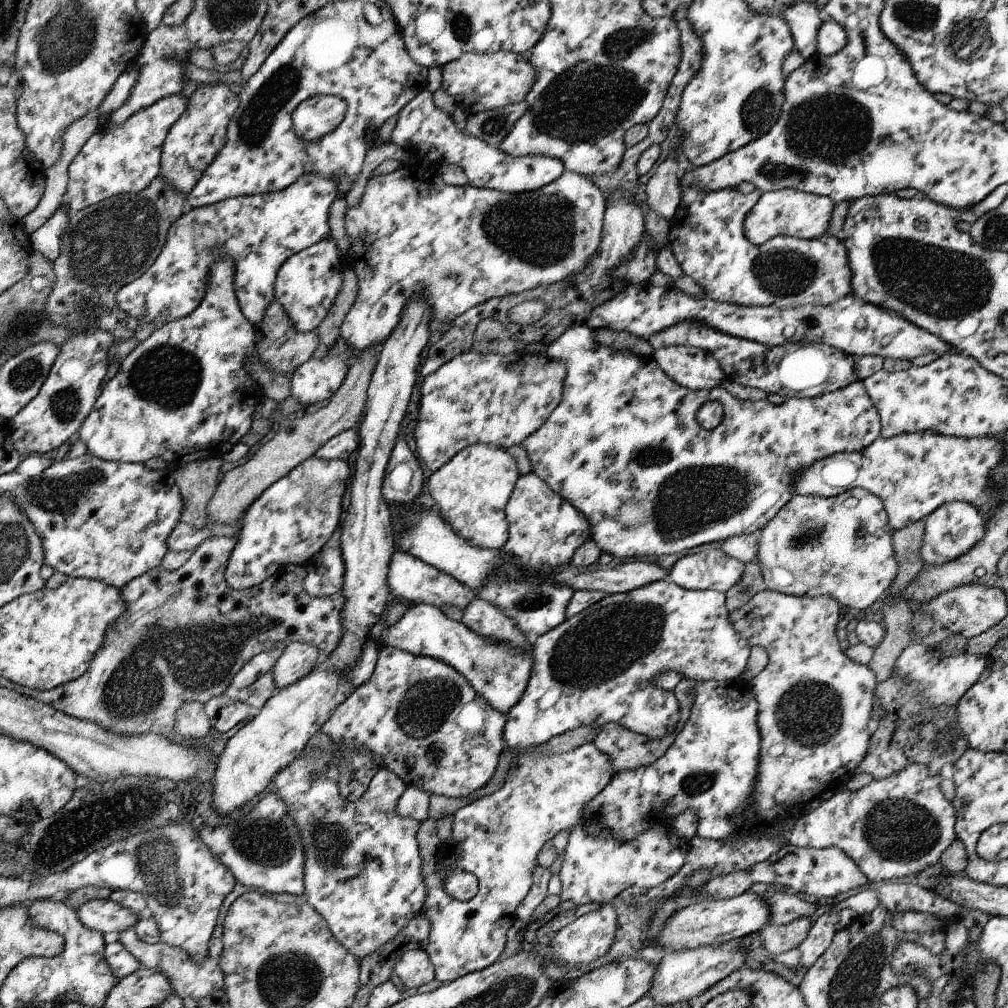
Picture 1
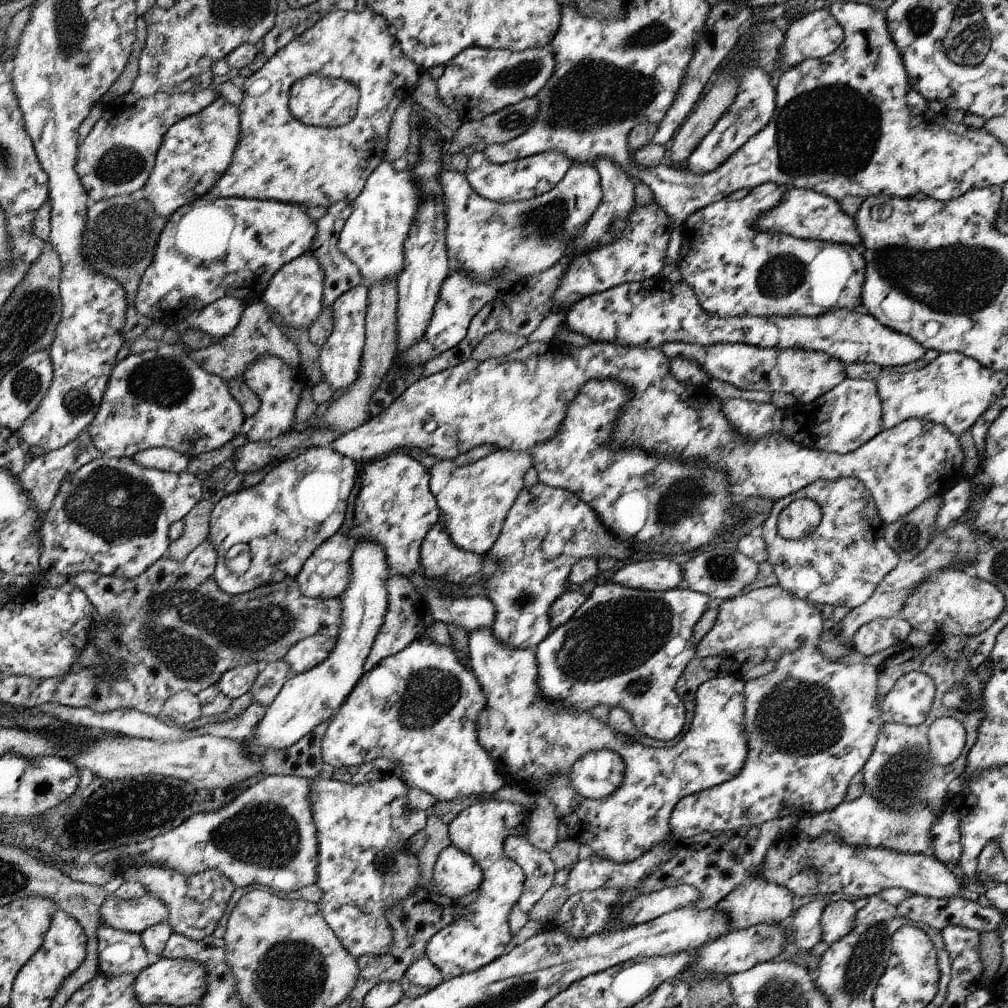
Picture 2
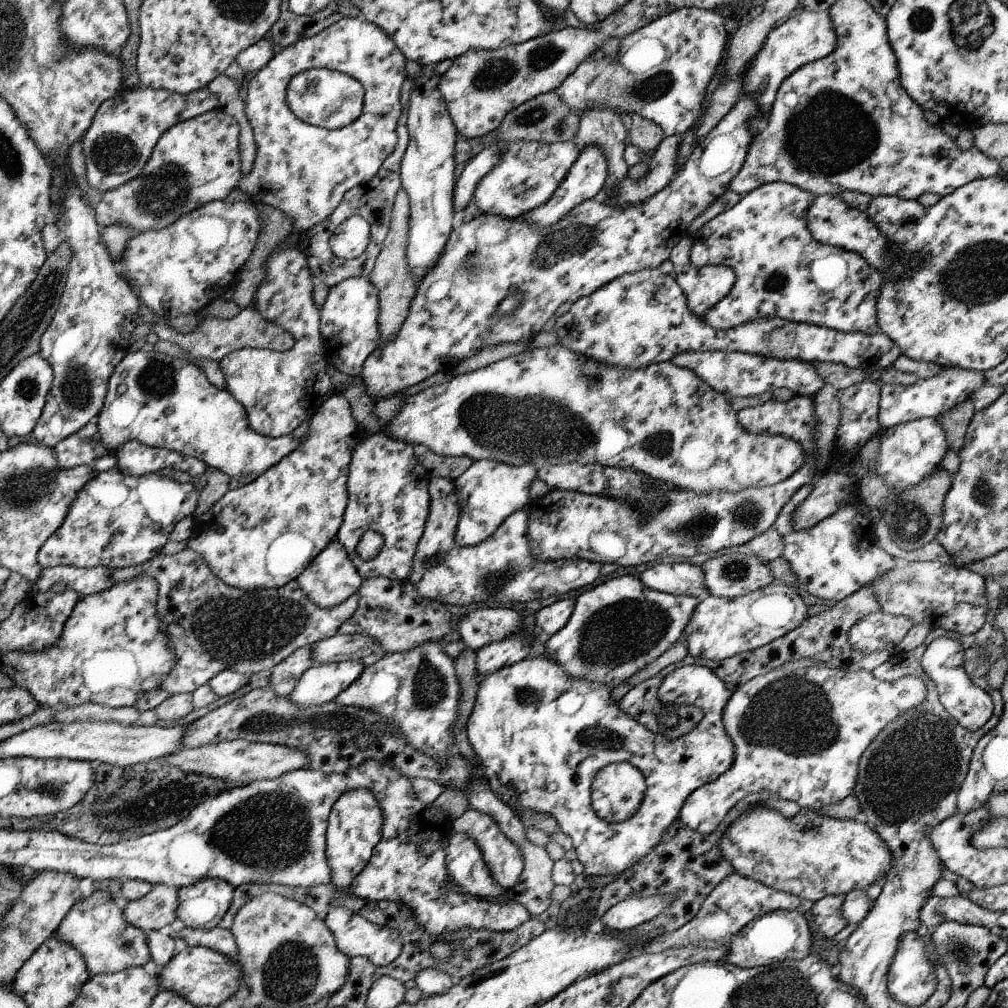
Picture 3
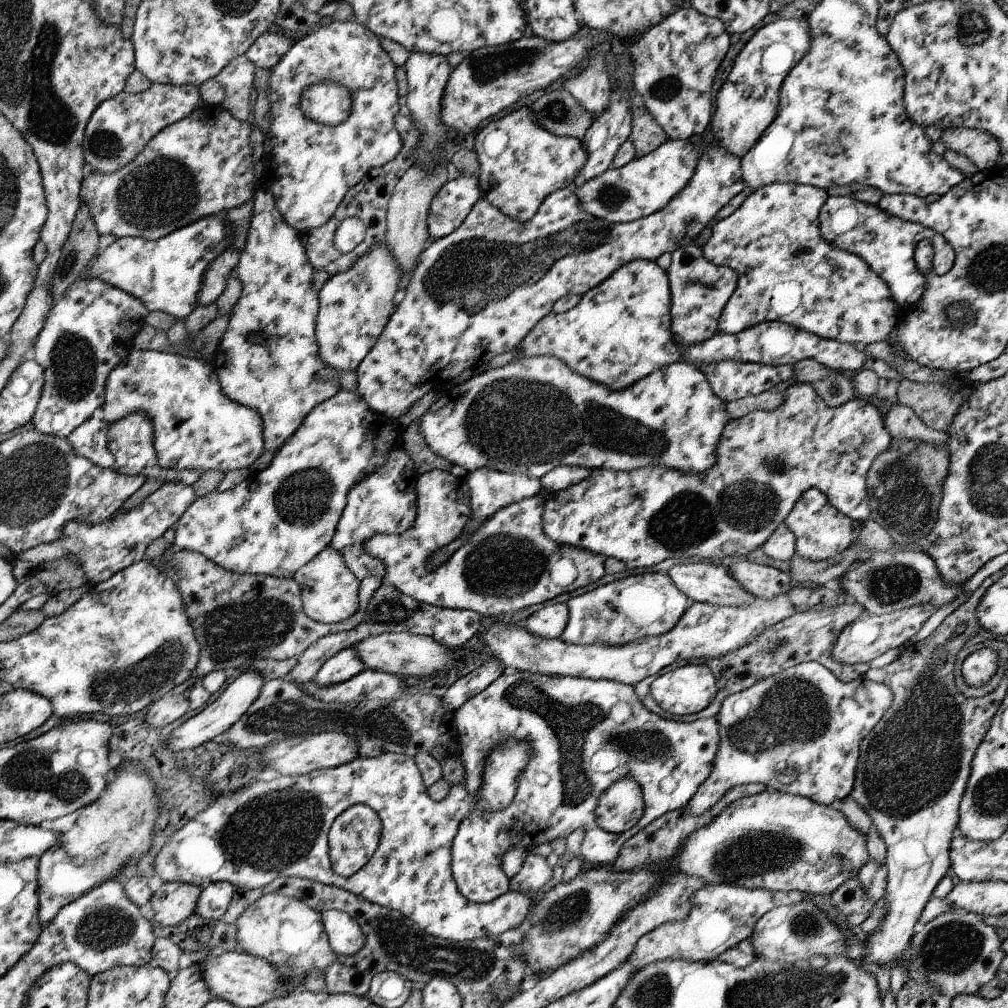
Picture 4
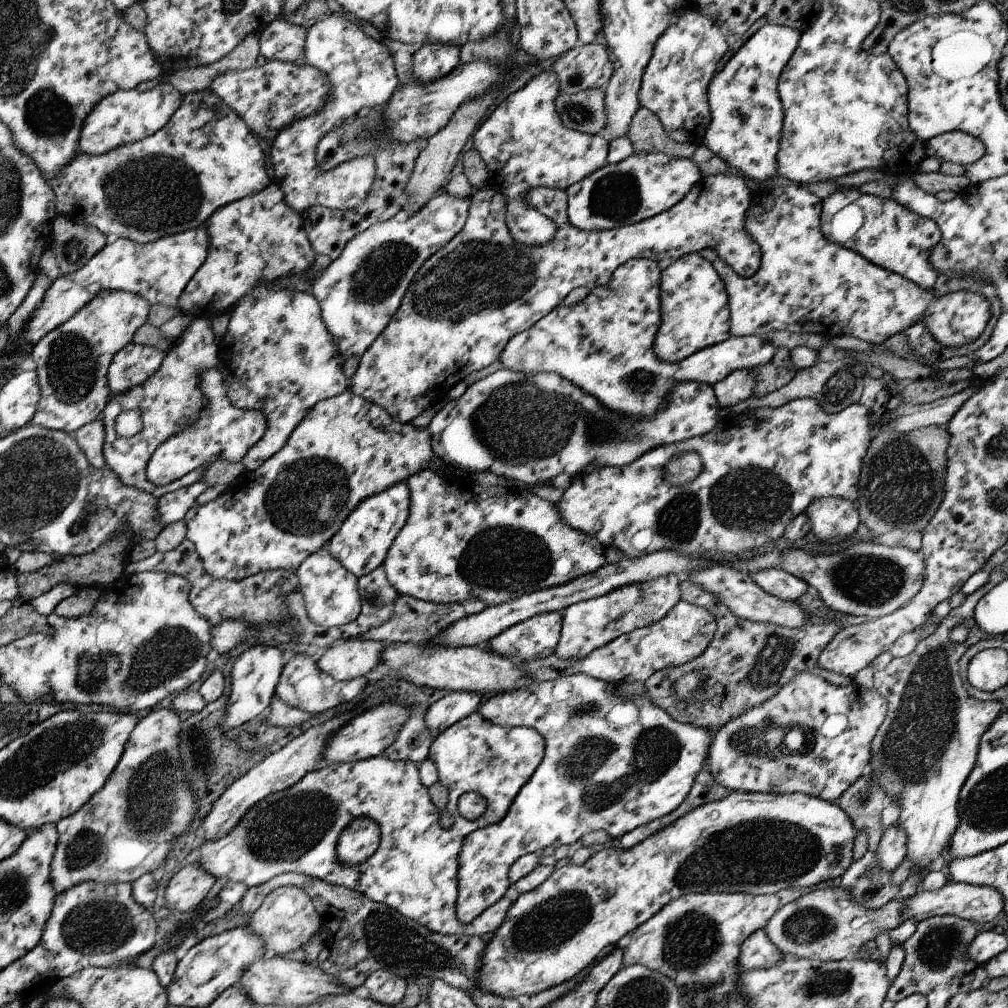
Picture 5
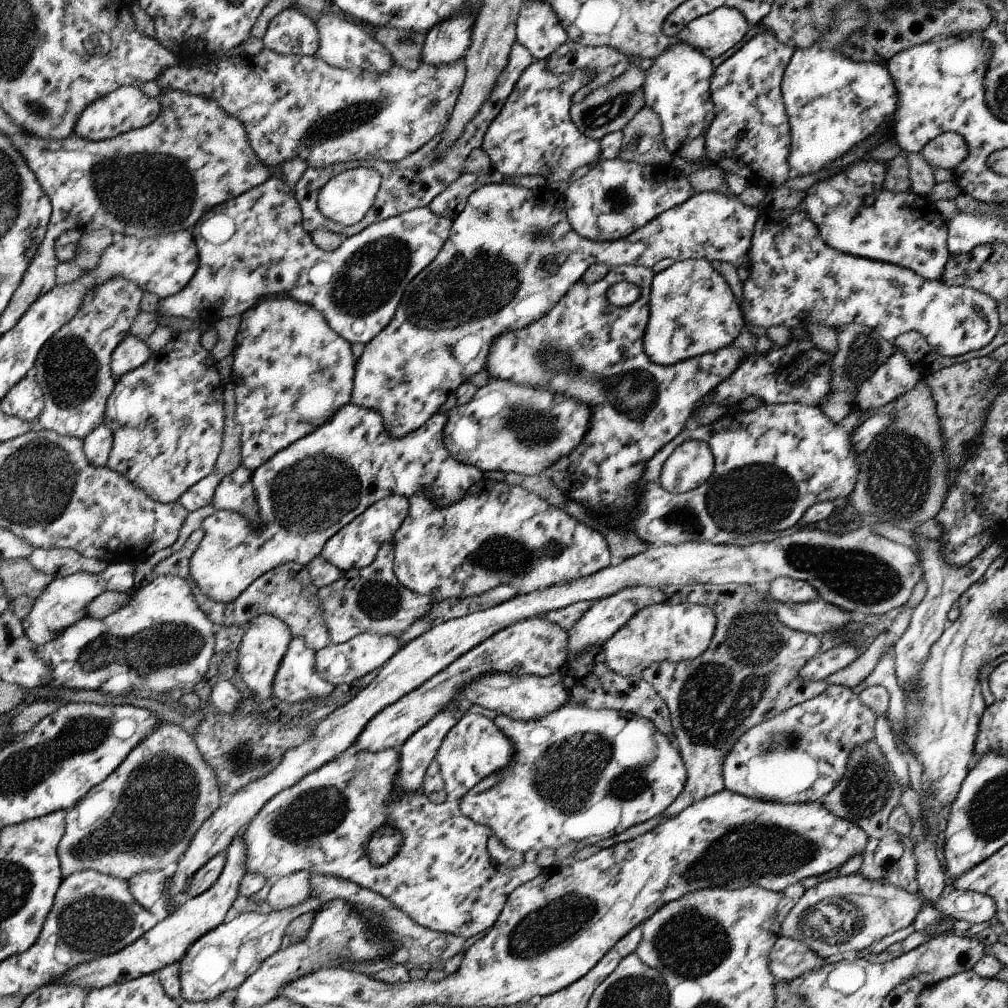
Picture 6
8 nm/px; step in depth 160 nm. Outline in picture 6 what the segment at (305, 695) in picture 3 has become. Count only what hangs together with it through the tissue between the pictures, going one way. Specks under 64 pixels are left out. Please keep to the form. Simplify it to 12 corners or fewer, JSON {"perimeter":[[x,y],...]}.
{"perimeter":[[362,633],[315,651],[325,681],[350,684],[401,649],[394,635]]}

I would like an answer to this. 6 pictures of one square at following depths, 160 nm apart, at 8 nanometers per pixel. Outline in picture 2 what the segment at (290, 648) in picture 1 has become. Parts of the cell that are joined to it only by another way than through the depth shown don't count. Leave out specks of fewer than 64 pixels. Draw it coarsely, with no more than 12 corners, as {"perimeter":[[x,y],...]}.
{"perimeter":[[314,635],[296,643],[284,658],[291,676],[323,663],[338,642]]}

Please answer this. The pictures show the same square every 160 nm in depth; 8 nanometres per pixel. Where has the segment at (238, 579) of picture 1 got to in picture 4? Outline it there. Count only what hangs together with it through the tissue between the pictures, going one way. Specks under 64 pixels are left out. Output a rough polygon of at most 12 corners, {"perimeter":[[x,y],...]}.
{"perimeter":[[342,389],[178,549],[292,579],[405,429]]}

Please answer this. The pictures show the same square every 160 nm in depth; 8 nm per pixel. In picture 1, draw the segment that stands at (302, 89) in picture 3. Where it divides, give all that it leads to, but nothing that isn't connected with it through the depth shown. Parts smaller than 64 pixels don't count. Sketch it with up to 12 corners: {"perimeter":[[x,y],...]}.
{"perimeter":[[314,95],[294,112],[294,129],[315,142],[346,118],[347,101]]}

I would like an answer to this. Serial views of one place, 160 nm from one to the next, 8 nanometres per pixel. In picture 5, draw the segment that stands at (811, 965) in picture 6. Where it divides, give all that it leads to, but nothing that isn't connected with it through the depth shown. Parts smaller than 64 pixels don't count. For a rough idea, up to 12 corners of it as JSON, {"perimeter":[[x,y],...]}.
{"perimeter":[[764,930],[741,944],[742,971],[773,967],[783,956]]}

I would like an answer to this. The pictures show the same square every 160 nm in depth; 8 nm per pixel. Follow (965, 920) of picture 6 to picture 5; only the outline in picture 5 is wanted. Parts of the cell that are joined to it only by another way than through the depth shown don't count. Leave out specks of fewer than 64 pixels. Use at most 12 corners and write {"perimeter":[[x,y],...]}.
{"perimeter":[[840,885],[772,915],[783,955],[839,961],[908,919],[976,924],[1003,911],[995,888],[919,886],[865,909]]}

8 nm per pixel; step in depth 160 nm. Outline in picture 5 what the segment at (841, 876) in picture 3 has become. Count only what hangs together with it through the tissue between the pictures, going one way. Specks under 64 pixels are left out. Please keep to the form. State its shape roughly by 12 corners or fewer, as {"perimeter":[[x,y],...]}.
{"perimeter":[[732,791],[522,894],[477,988],[580,975],[671,900],[842,876],[836,802]]}

